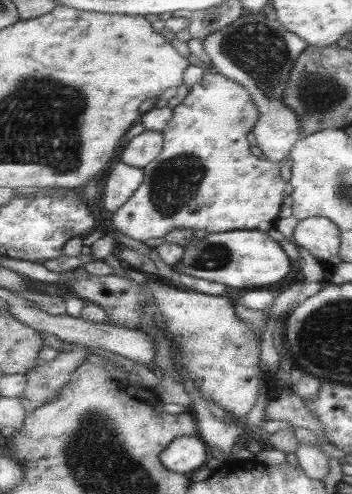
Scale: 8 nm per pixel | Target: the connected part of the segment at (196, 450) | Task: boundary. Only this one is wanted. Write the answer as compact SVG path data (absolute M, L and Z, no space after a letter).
M197 435L178 436L158 455L162 467L188 475L206 460L204 442Z

